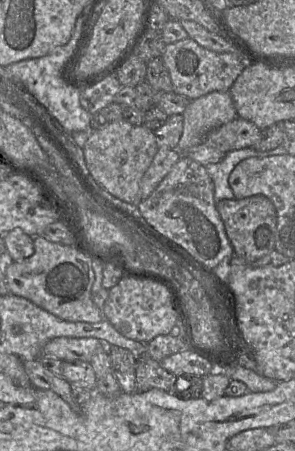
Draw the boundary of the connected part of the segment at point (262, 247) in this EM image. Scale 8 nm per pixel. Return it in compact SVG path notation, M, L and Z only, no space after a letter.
M264 195L243 199L223 199L217 202L217 211L223 221L234 255L246 263L253 263L275 249L277 212L272 201Z

